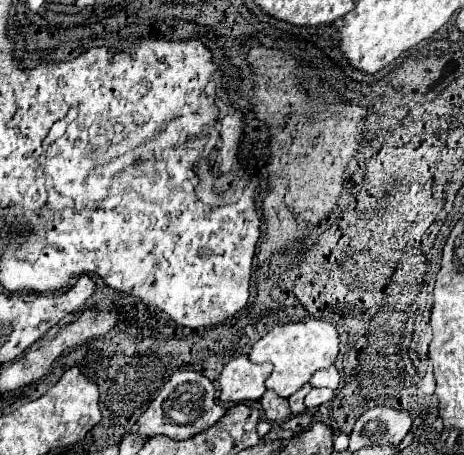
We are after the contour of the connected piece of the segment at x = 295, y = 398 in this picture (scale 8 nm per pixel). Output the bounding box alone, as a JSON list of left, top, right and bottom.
[288,382,312,414]

